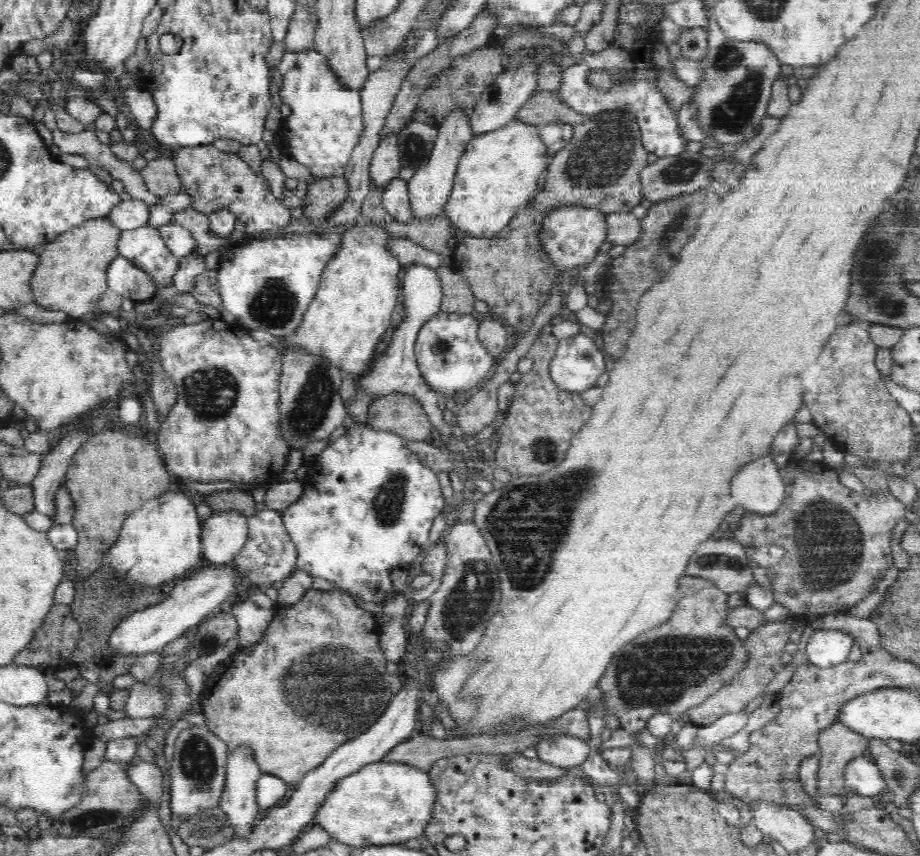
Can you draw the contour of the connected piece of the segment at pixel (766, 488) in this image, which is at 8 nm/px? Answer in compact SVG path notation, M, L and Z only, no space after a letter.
M772 453L740 468L732 478L732 497L746 511L770 515L780 509L785 485Z

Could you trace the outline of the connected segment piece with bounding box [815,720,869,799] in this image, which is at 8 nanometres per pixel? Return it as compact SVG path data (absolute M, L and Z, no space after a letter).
M836 720L826 730L820 731L819 746L818 794L815 799L826 794L844 794L844 770L854 757L866 754L869 738Z

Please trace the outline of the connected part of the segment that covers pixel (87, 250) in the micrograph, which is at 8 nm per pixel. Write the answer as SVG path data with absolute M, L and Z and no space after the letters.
M107 217L86 220L39 249L39 264L29 281L33 301L46 310L62 310L73 317L98 312L98 299L108 289L107 269L120 255L120 232L122 229L114 226Z

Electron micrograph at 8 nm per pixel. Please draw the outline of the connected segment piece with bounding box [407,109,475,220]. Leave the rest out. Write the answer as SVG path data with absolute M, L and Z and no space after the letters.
M456 110L445 116L444 126L438 128L438 140L435 140L431 155L427 162L421 166L407 182L409 201L411 202L411 219L422 220L422 218L436 218L436 216L445 216L443 205L445 204L449 193L452 192L454 176L456 176L457 164L464 150L473 138L472 122L468 124L468 116L464 110Z

